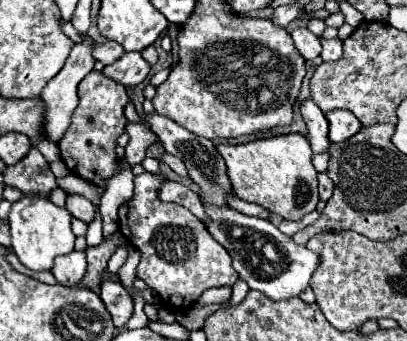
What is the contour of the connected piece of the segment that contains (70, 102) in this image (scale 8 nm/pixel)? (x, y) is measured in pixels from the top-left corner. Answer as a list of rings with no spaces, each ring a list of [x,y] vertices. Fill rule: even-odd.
[[[84,35],[84,43],[76,43],[74,49],[70,51],[64,67],[60,69],[60,73],[56,77],[50,79],[50,83],[42,89],[40,99],[44,103],[44,135],[48,135],[50,141],[58,143],[62,139],[62,135],[66,133],[66,129],[72,123],[72,113],[78,105],[78,83],[94,69],[94,57],[92,57],[92,39],[88,35]]]

